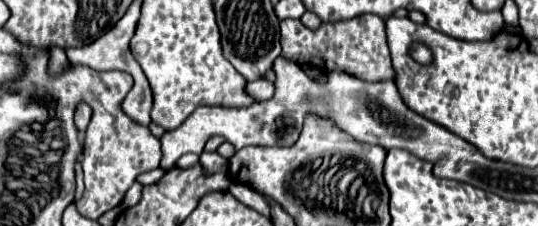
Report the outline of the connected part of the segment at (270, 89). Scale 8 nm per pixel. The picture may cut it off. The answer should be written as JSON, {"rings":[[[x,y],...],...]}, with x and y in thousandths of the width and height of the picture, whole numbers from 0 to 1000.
{"rings":[[[478,350],[478,358],[467,358],[459,367],[459,412],[467,429],[474,429],[478,447],[496,447],[511,420],[511,367],[496,358],[496,350]]]}

